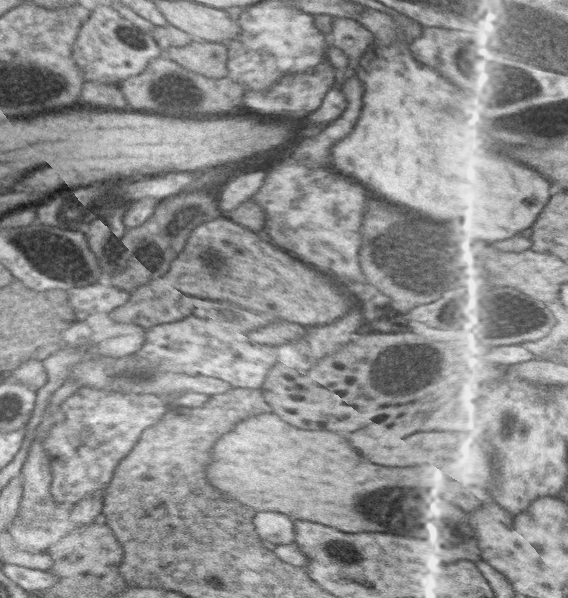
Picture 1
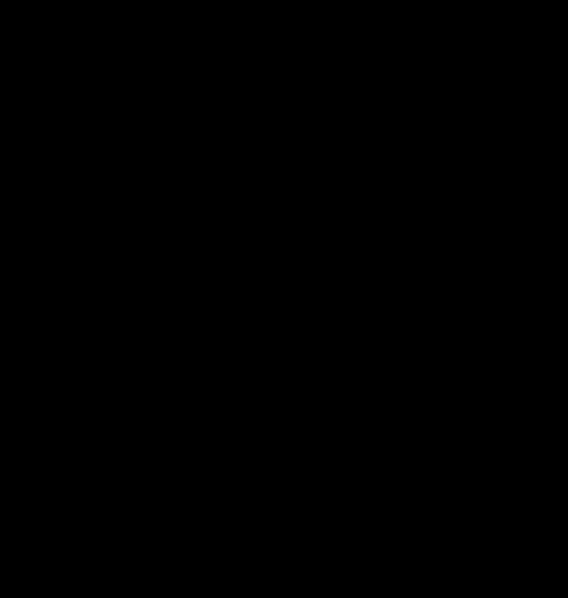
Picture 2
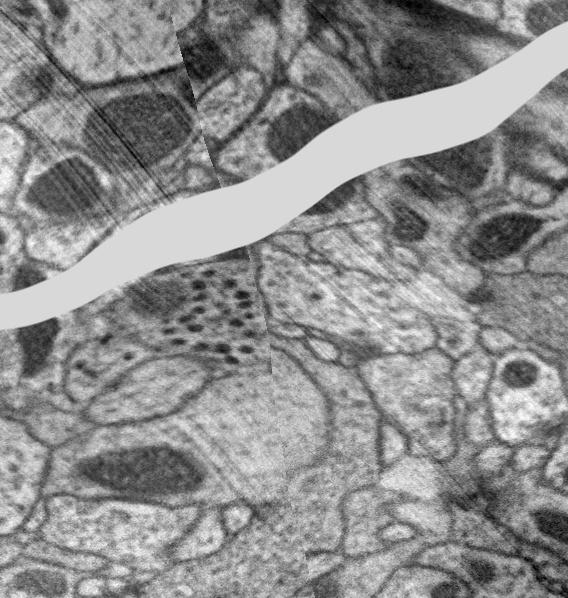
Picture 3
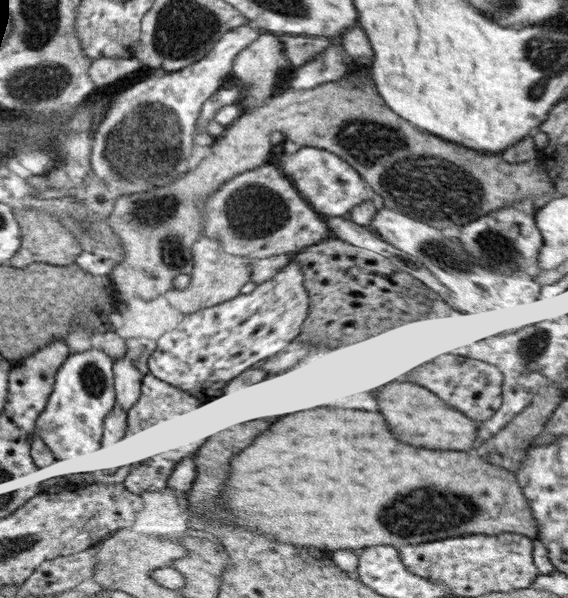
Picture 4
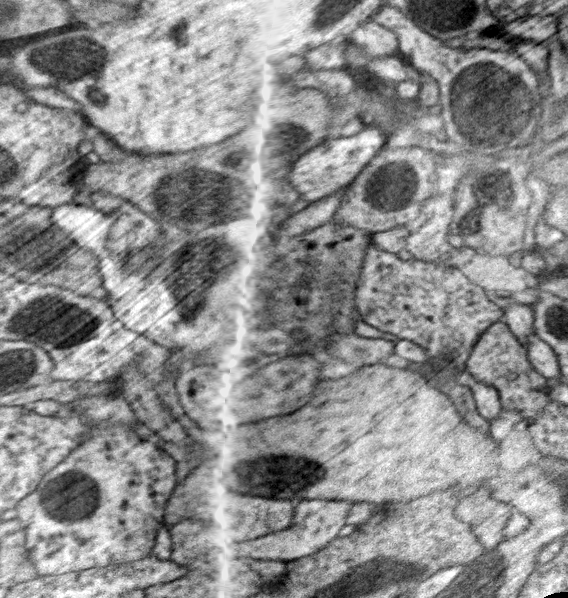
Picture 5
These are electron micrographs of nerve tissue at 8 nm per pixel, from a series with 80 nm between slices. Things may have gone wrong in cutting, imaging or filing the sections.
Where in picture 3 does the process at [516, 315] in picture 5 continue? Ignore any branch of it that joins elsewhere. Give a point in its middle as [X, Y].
[473, 368]

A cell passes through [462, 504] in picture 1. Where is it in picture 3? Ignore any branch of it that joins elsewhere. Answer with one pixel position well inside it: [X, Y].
[50, 426]

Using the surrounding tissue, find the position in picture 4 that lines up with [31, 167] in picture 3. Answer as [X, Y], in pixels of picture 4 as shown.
[538, 239]

